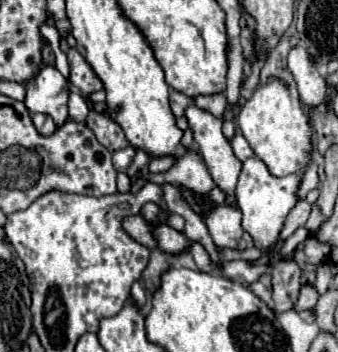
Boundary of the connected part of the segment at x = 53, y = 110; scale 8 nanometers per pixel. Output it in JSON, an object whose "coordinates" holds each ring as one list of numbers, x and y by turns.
{"coordinates":[[44,64,32,80,24,82,24,88,24,104,30,114,46,114,56,126,66,124,70,84,54,64]]}

